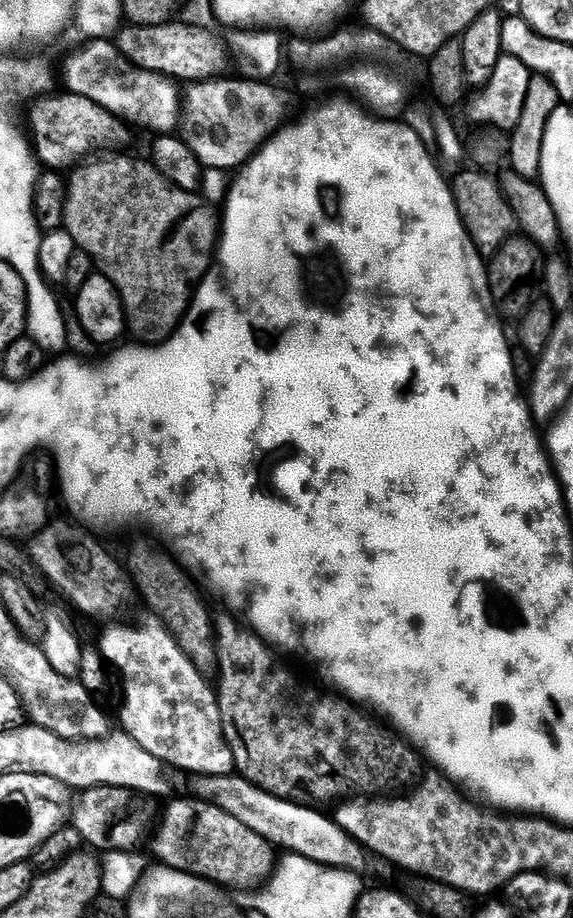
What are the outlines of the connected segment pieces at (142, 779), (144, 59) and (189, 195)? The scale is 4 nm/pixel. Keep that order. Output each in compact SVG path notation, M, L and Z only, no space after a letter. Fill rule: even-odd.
M116 734L102 748L84 748L81 744L70 745L70 790L78 792L99 785L122 788L125 791L144 792L158 796L174 787L182 774L179 769L170 767L160 756L141 748L140 744L128 734Z
M180 20L158 27L125 25L117 33L116 45L120 53L136 68L146 69L184 84L213 79L221 73L218 71L224 64L224 50L219 40L201 25L191 25Z
M100 154L95 158L85 159L83 162L75 165L71 169L70 175L66 180L68 197L66 198L66 206L64 207L64 223L63 231L70 234L70 238L74 238L77 249L85 252L94 262L95 267L106 277L110 278L110 282L114 282L114 286L118 290L118 294L124 303L124 312L128 315L128 326L131 335L136 335L137 341L143 342L148 346L159 346L166 340L171 340L176 335L179 327L184 322L184 317L188 315L189 308L192 307L193 299L196 295L197 288L204 283L205 276L209 275L214 268L214 257L218 252L218 245L222 235L222 220L216 212L200 197L196 192L187 192L180 189L178 185L172 184L159 172L156 166L144 160L131 160L128 156L112 156L116 154Z

